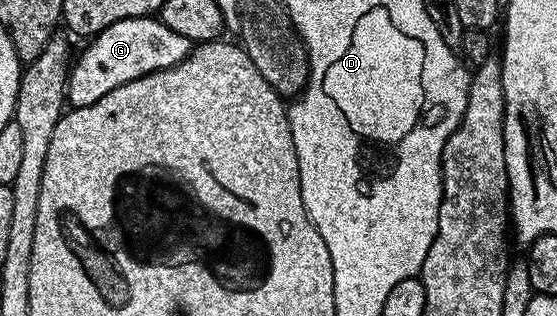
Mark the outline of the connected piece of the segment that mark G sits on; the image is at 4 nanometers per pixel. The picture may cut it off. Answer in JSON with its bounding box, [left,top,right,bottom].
[66,17,192,107]

